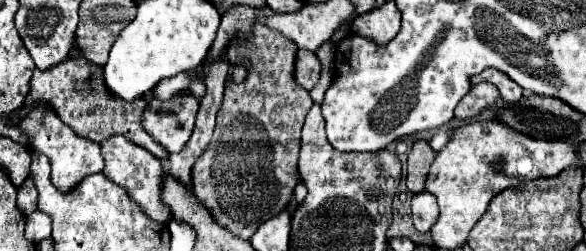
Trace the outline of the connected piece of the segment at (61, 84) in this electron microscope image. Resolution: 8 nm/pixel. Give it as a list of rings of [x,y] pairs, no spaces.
[[[82,55],[66,57],[62,63],[50,67],[50,71],[36,69],[30,81],[30,93],[26,97],[26,105],[32,105],[36,101],[50,103],[58,113],[58,117],[66,125],[70,125],[80,137],[102,143],[102,139],[110,139],[112,135],[124,135],[126,139],[150,151],[160,161],[166,161],[168,151],[158,141],[154,141],[142,127],[142,111],[146,111],[148,99],[142,97],[142,99],[134,99],[134,103],[126,103],[124,99],[110,95],[110,91],[106,91],[106,83],[102,81],[102,71],[104,67],[90,63]]]

